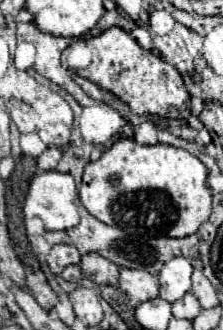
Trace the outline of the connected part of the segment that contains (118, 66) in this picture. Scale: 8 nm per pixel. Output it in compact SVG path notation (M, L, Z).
M111 27L97 37L79 39L73 45L85 45L85 51L91 55L89 65L73 69L77 75L93 81L105 91L115 93L123 103L131 107L137 115L159 115L169 119L187 119L191 115L191 99L183 85L179 71L165 63L161 57L145 51L137 41L123 29Z

